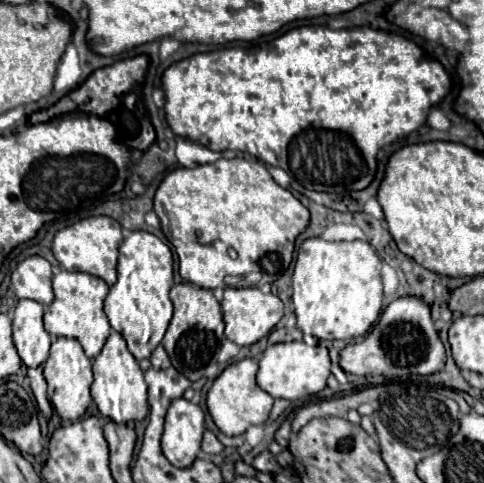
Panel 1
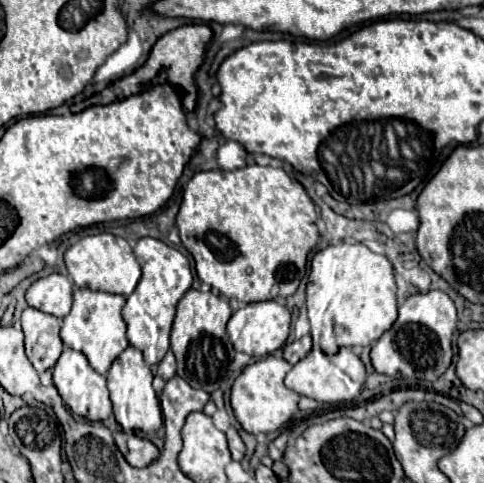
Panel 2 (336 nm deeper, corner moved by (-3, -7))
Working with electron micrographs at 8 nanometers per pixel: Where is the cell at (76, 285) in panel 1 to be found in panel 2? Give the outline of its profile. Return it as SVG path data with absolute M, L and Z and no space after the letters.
M85 287L73 289L73 307L67 317L63 317L61 339L67 347L83 351L97 373L107 373L115 357L127 349L129 341L125 337L125 323L121 319L121 307L125 303L123 295L93 291Z

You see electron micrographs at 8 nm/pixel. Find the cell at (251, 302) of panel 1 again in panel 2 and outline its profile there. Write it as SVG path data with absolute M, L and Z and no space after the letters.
M261 301L261 303L247 303L239 311L235 311L227 323L227 335L235 347L235 351L243 351L253 357L269 355L283 347L289 335L291 313L279 301Z

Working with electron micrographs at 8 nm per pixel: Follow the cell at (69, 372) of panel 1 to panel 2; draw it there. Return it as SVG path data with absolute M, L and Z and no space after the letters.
M65 349L61 353L61 357L53 369L53 383L55 383L63 403L69 407L69 411L73 415L85 417L89 421L105 421L111 415L111 399L109 399L109 391L105 385L105 375L97 373L81 351Z

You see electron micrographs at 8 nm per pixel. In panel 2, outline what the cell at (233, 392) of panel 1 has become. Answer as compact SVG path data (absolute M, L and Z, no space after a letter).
M269 355L261 361L245 367L245 371L235 379L235 383L231 387L231 409L233 409L235 419L247 433L257 435L257 433L277 431L297 411L299 395L295 395L293 391L289 391L283 385L283 377L287 375L289 369L291 369L291 365L285 359Z

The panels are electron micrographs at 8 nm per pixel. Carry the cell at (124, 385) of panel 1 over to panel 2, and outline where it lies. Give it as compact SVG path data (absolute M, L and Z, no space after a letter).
M127 347L111 365L109 373L107 373L107 387L111 393L111 403L113 403L113 415L117 419L117 423L123 427L125 433L135 431L135 433L155 433L161 423L161 405L159 405L159 397L153 391L153 373L149 369L149 365L143 361L143 355L139 349L135 347Z

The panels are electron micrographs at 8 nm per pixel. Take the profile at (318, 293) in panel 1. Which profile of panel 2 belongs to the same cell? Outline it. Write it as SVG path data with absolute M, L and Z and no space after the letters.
M337 243L317 251L311 259L307 283L313 345L325 353L335 353L339 347L373 345L397 319L395 291L391 261L369 251L363 243Z

